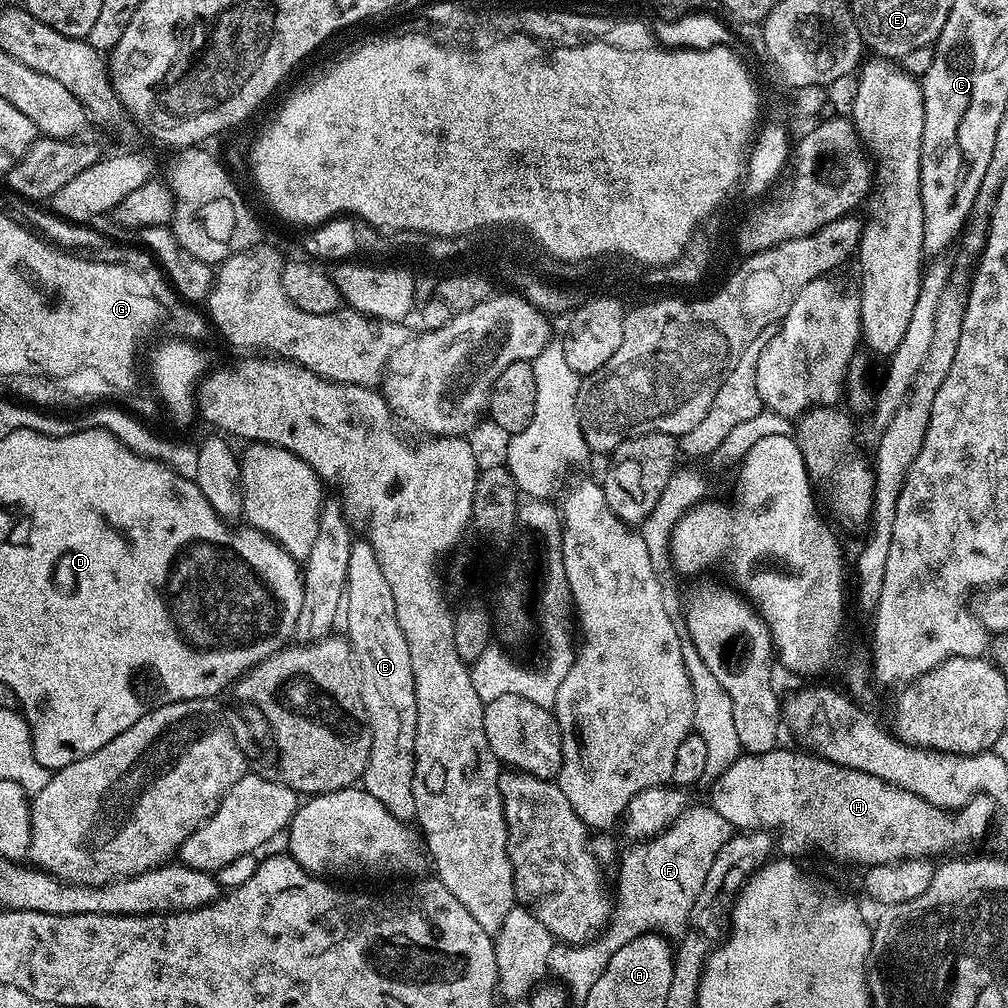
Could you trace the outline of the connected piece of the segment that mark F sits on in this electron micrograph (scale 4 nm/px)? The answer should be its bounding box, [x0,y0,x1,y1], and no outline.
[548,806,734,1001]

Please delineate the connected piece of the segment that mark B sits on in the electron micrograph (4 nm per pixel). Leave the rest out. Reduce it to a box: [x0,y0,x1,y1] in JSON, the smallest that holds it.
[346,538,416,821]

